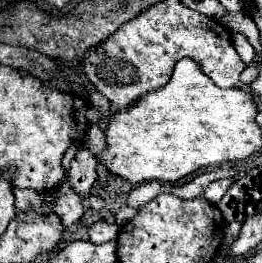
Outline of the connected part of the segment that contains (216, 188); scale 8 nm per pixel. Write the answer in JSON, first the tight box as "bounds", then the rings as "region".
{"bounds":[204,178,235,204],"region":[[[224,178],[213,181],[204,192],[205,198],[209,202],[217,204],[225,195],[225,192],[227,192],[234,181],[235,178]]]}

